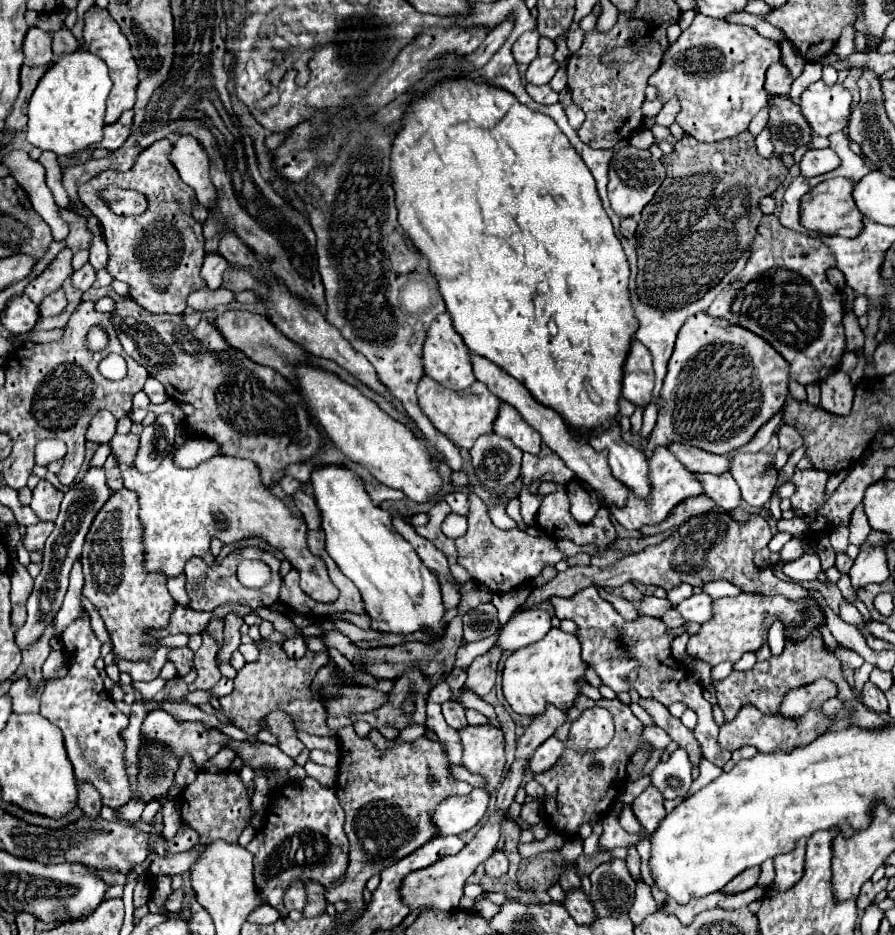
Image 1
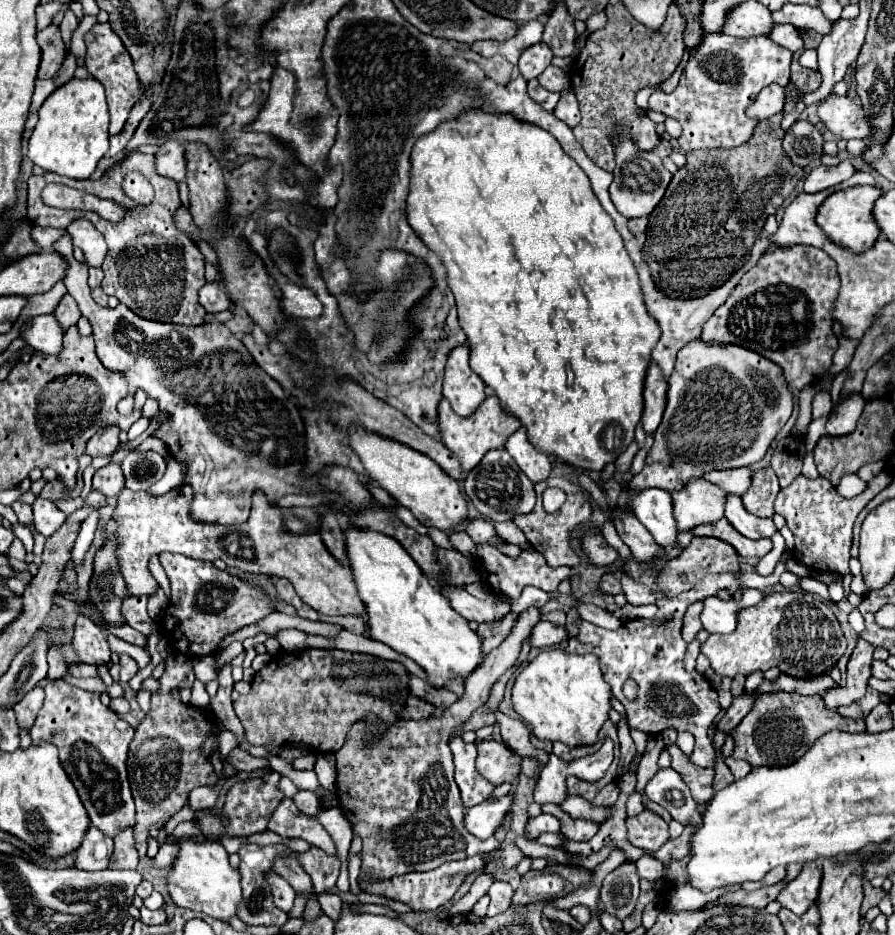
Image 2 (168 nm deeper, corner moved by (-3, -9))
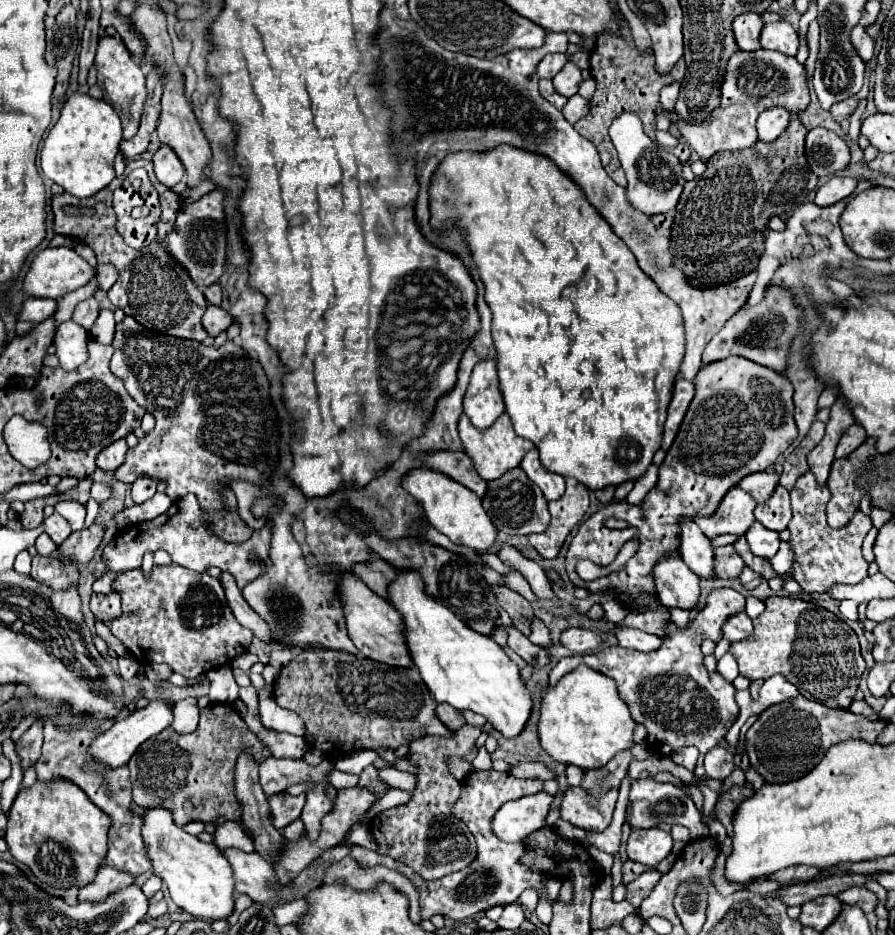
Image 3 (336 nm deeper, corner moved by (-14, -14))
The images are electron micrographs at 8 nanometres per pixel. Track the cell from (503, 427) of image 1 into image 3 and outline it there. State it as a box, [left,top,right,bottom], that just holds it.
[520,447,564,501]

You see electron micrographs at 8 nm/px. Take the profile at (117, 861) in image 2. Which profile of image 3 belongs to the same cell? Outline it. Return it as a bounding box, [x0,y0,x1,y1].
[78,865,136,899]

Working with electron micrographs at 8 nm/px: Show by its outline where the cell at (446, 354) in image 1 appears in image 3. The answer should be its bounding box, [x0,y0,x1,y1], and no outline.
[464,359,504,429]

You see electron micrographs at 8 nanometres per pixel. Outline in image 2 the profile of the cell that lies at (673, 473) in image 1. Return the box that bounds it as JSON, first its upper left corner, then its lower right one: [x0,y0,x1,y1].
[673,478,727,530]

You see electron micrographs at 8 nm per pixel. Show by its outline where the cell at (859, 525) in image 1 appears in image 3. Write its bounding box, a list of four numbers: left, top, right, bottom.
[862,527,878,564]

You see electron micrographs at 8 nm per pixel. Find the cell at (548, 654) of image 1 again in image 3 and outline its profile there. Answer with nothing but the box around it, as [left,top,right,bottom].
[538,665,634,769]

